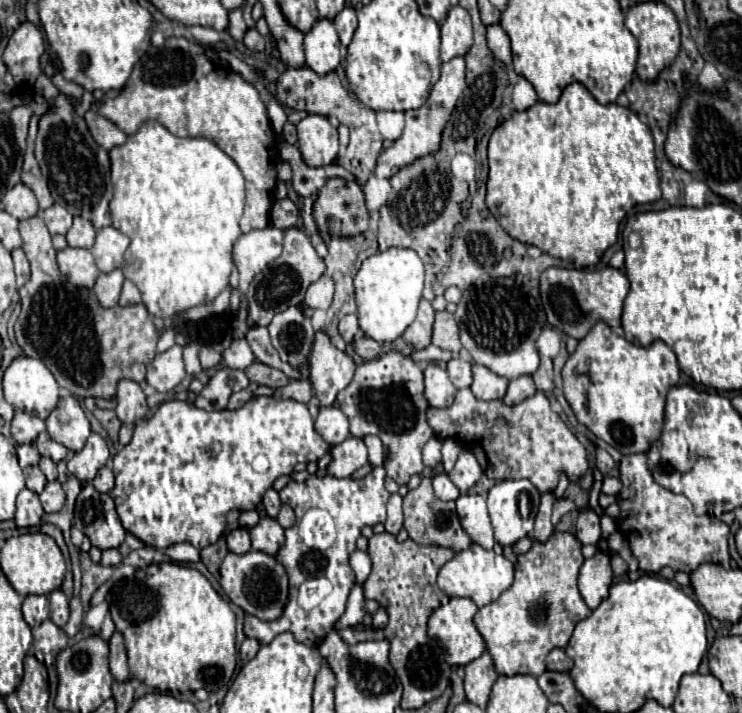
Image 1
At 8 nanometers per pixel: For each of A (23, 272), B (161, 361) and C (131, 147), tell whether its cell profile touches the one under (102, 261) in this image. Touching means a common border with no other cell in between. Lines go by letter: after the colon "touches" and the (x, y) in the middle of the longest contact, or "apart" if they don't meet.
A: apart
B: apart
C: touches (127, 245)

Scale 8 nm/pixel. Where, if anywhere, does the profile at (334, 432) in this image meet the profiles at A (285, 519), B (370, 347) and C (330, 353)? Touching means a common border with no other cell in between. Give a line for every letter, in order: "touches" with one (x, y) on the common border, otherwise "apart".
A: apart
B: apart
C: touches (326, 406)

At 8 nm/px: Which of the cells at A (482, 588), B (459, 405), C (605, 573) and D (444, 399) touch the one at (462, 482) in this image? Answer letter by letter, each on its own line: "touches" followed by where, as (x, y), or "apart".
A: apart
B: touches (476, 459)
C: apart
D: apart

